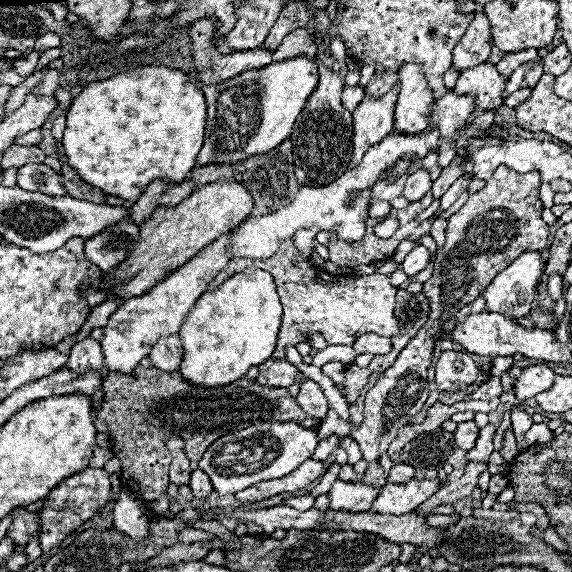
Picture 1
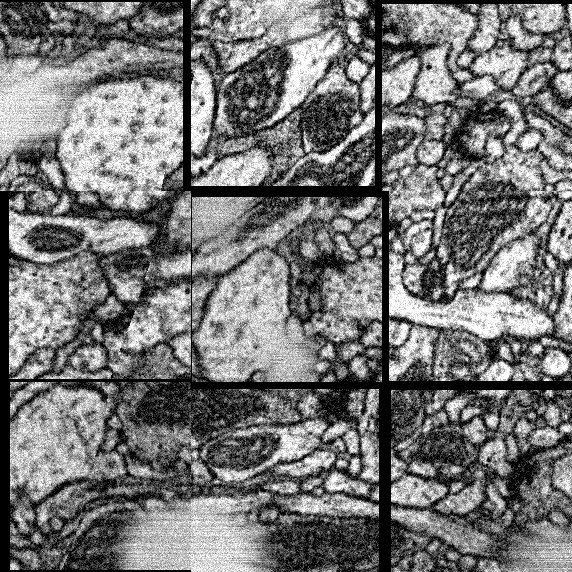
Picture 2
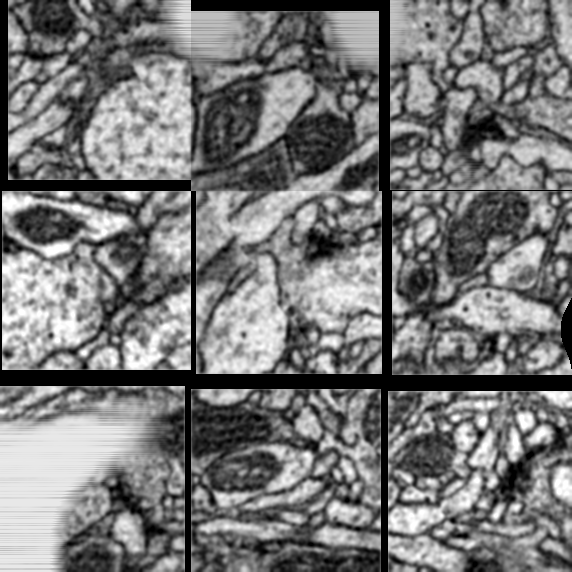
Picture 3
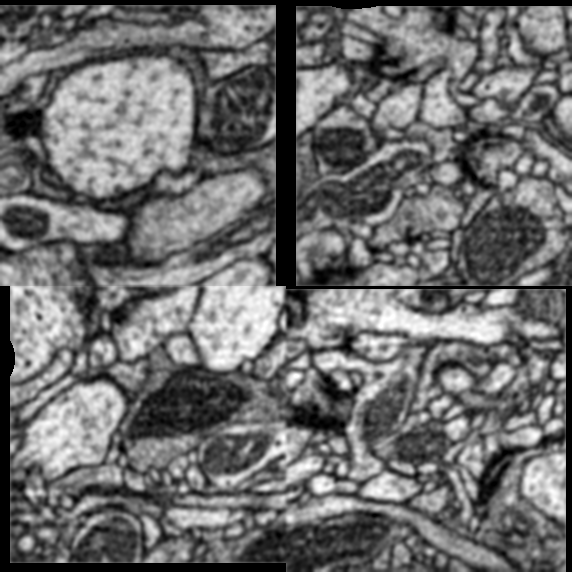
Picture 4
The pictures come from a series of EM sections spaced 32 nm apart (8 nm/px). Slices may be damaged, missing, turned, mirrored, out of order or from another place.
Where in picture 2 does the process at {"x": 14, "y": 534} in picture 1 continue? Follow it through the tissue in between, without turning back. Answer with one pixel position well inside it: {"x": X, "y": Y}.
{"x": 23, "y": 514}

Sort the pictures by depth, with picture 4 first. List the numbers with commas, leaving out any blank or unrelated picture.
4, 2, 3, 1

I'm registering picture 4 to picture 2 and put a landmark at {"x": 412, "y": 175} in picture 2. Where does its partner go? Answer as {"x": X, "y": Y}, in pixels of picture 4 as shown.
{"x": 430, "y": 193}

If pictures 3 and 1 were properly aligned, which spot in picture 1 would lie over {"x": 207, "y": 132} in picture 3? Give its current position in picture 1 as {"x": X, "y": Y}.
{"x": 219, "y": 119}

